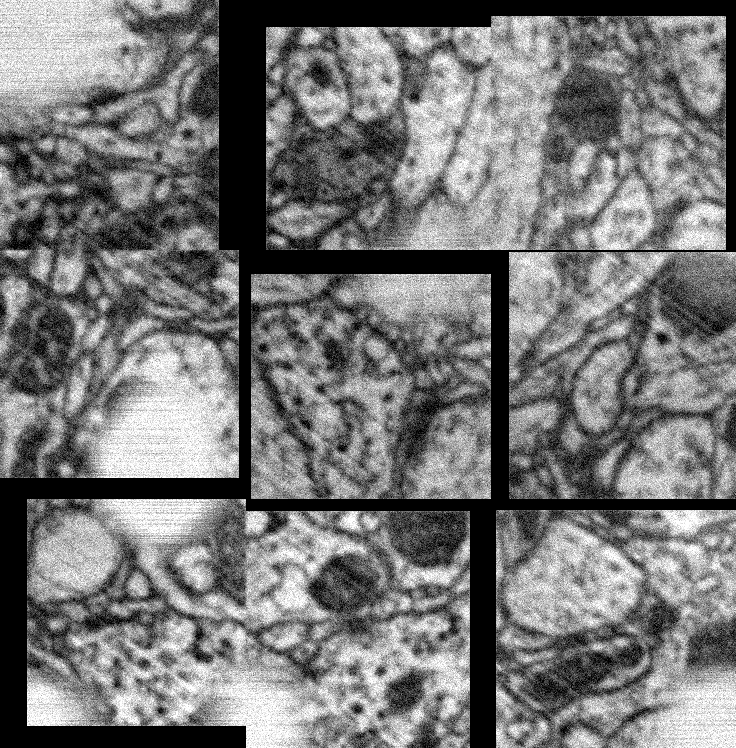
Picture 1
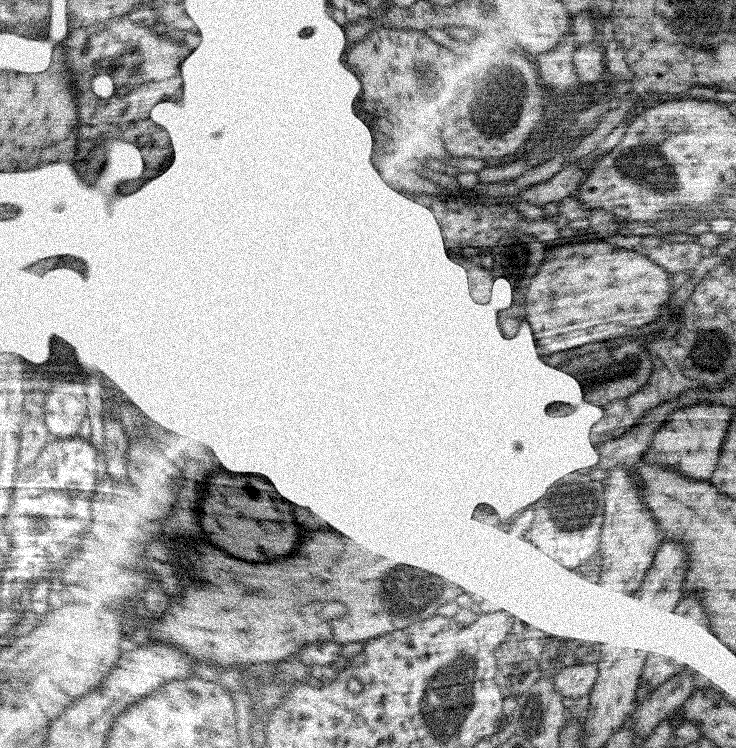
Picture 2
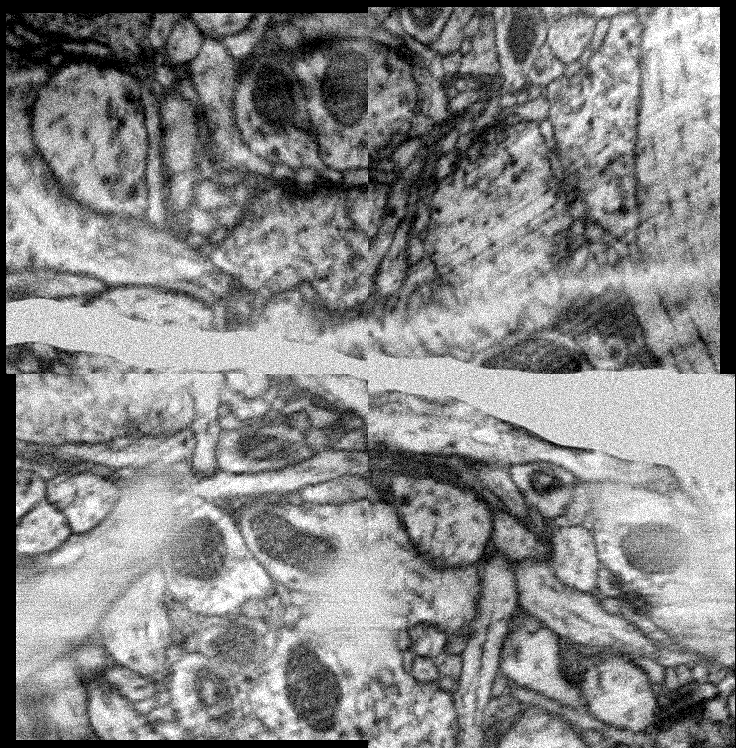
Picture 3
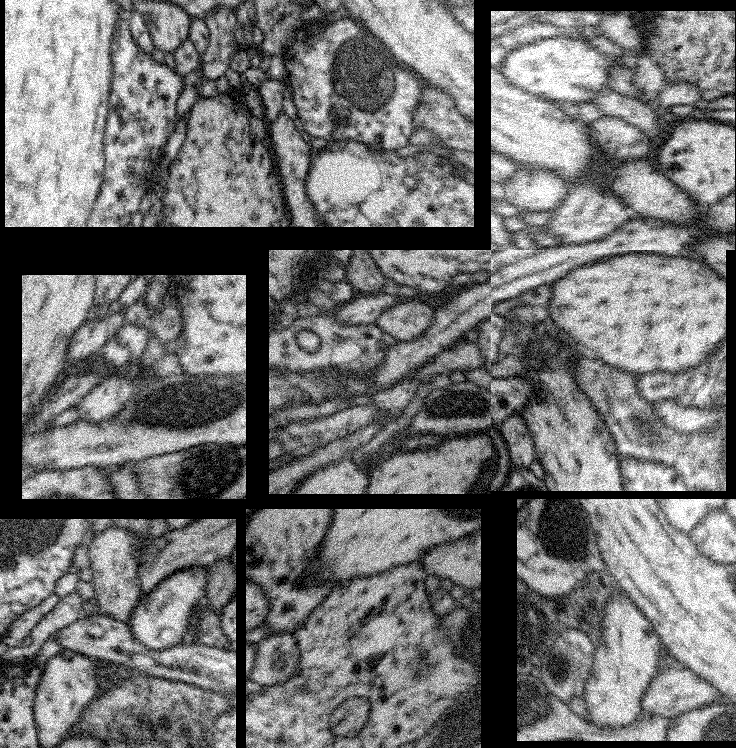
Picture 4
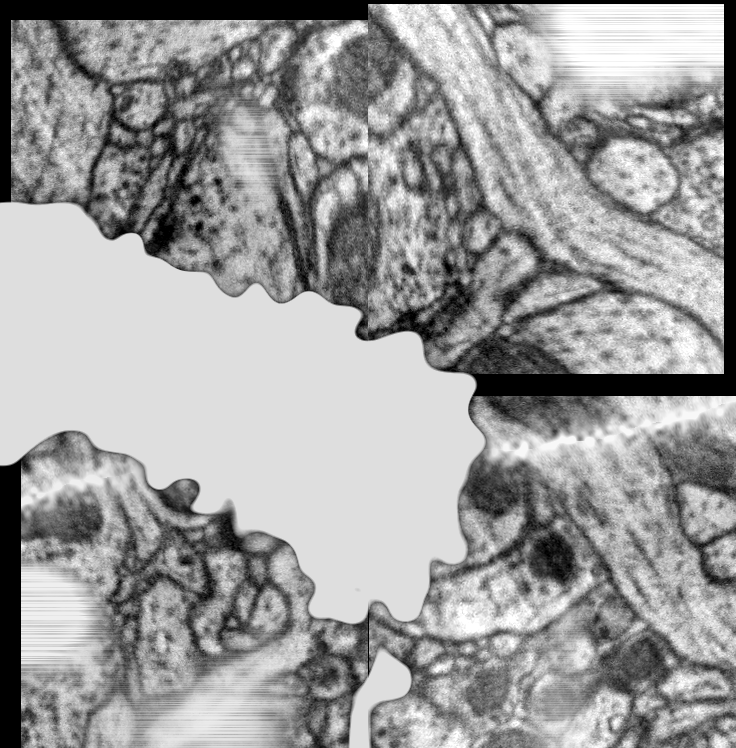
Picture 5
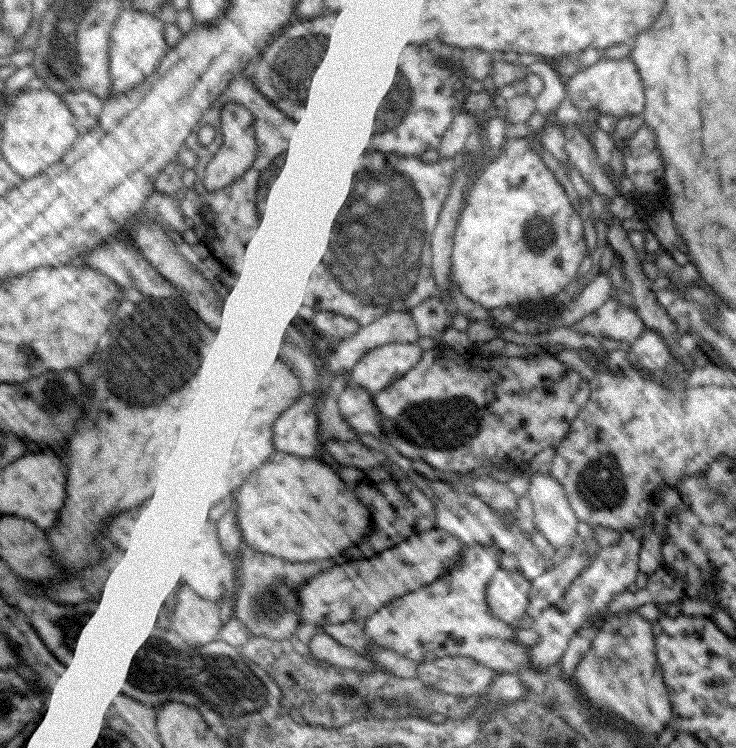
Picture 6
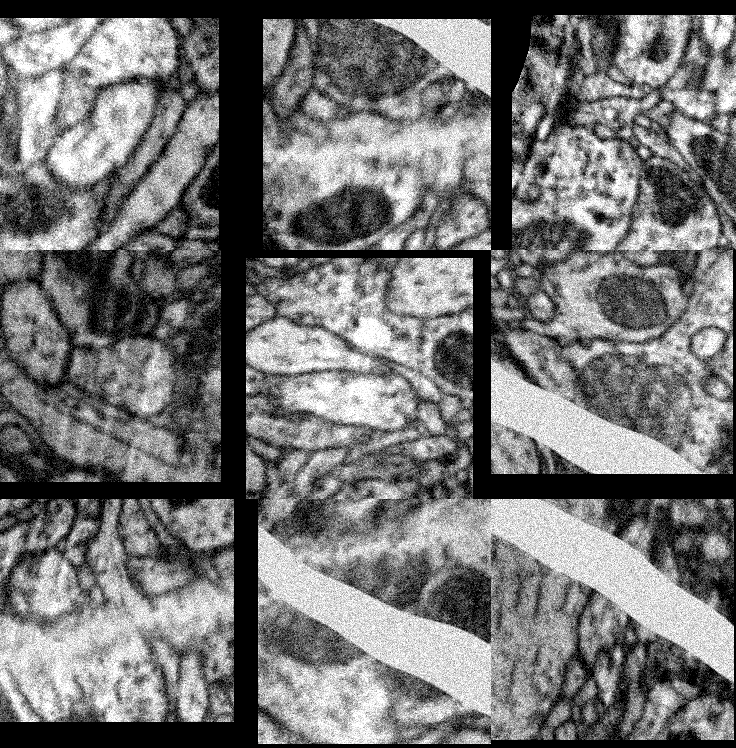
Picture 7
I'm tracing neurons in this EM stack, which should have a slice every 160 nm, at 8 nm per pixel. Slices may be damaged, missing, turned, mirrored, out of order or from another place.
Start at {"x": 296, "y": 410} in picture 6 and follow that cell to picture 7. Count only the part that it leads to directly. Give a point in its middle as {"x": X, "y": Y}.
{"x": 465, "y": 219}

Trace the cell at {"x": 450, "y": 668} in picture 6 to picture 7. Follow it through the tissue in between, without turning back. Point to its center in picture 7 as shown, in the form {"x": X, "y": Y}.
{"x": 282, "y": 473}

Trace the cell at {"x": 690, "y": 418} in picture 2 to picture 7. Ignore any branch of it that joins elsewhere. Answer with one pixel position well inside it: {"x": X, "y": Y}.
{"x": 138, "y": 40}

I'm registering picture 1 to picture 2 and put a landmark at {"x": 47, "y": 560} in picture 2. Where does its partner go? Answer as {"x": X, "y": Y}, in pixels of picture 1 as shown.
{"x": 581, "y": 290}

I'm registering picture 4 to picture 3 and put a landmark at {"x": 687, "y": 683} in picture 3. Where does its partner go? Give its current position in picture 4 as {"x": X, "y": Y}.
{"x": 2, "y": 666}

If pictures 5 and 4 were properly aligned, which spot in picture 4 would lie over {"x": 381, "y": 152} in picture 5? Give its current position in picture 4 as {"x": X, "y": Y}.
{"x": 383, "y": 144}

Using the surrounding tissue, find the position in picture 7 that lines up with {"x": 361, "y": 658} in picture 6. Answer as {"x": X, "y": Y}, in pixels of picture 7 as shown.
{"x": 387, "y": 422}

